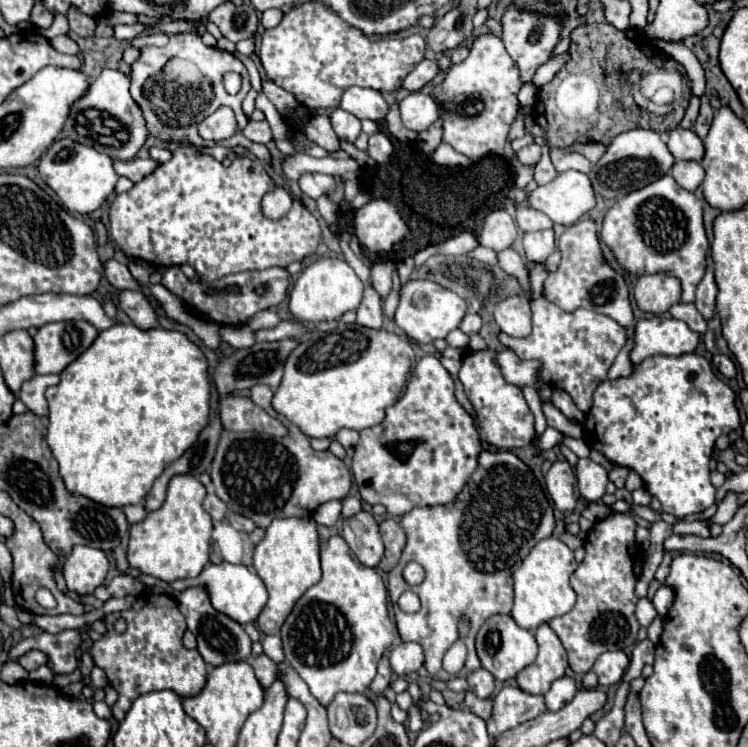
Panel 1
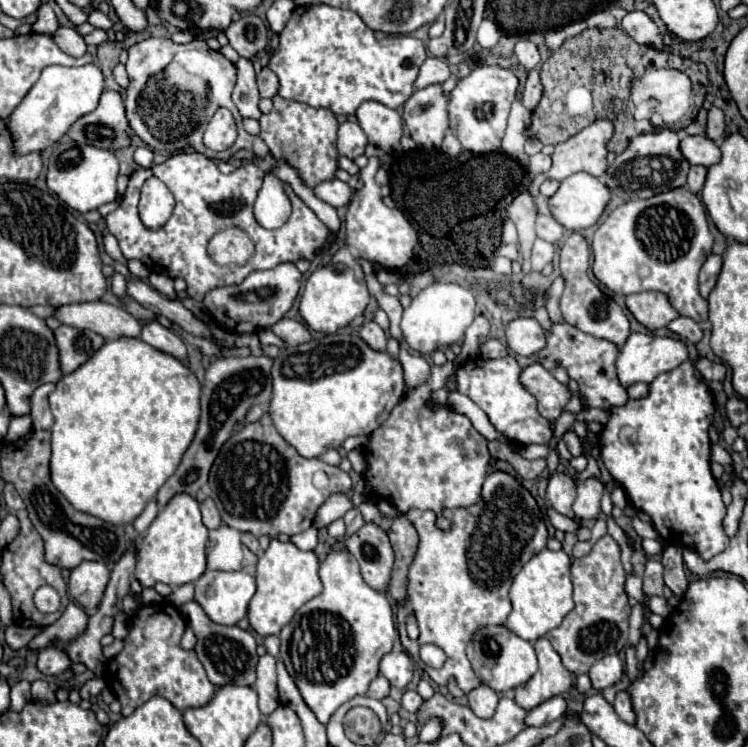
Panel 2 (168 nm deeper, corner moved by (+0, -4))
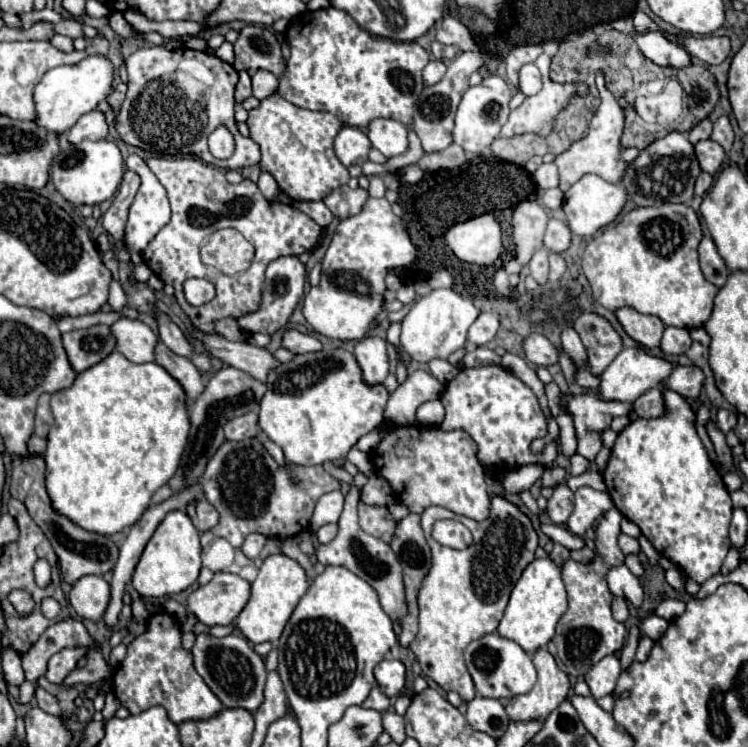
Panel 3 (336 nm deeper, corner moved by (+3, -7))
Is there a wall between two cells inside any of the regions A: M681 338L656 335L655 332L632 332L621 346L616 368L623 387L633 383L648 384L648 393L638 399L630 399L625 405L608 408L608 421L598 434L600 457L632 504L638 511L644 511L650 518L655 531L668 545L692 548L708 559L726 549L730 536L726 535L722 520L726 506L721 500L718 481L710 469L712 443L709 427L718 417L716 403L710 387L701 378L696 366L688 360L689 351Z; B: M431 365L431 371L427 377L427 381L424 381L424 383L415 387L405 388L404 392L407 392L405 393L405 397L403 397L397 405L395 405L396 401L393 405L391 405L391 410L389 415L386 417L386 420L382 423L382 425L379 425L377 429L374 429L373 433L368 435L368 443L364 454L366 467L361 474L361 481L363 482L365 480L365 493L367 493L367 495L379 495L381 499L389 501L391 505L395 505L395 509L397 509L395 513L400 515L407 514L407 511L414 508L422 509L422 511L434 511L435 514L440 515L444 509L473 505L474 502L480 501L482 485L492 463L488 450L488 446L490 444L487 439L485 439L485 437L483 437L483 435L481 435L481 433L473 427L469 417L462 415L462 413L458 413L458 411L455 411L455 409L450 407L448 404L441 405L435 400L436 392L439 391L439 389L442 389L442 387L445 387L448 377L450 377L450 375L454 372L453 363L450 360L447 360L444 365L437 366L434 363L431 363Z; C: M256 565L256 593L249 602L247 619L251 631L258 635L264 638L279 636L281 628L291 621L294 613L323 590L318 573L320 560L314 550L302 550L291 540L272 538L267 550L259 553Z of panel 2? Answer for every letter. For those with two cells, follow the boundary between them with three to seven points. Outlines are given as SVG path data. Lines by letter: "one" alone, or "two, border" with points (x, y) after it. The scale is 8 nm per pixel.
A: two, border (687, 360), (683, 360), (671, 370), (661, 372), (647, 383)
B: one
C: one

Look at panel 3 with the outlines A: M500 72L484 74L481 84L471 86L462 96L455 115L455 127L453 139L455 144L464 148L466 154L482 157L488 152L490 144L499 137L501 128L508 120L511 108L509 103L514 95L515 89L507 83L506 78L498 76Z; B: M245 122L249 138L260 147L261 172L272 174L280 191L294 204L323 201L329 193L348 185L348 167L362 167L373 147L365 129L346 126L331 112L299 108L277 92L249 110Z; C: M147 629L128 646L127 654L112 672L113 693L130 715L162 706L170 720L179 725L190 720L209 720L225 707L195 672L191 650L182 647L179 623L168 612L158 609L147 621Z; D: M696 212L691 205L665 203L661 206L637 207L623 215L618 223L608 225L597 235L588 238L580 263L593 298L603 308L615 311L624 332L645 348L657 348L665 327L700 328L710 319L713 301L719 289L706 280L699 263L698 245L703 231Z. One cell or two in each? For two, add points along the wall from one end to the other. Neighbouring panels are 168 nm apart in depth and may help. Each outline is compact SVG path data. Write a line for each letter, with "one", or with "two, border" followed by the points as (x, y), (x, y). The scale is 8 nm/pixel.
A: one
B: two, border (345, 125), (335, 135), (332, 146), (335, 155), (347, 167)
C: one
D: two, border (615, 311), (620, 307), (631, 307), (641, 313), (655, 315), (665, 326)

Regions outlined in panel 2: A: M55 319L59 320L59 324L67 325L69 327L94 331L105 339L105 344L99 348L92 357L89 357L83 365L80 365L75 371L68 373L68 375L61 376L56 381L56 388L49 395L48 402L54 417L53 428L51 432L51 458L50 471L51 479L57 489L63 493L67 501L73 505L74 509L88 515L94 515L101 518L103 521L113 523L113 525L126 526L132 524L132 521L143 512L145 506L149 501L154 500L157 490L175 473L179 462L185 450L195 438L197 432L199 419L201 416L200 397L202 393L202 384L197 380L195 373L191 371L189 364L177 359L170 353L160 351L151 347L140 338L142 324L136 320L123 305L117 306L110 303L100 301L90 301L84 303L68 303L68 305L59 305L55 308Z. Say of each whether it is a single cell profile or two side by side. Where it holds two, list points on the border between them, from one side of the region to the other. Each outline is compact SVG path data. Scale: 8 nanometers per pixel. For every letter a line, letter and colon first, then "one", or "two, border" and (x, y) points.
A: two, border (139, 338), (119, 336), (105, 342)

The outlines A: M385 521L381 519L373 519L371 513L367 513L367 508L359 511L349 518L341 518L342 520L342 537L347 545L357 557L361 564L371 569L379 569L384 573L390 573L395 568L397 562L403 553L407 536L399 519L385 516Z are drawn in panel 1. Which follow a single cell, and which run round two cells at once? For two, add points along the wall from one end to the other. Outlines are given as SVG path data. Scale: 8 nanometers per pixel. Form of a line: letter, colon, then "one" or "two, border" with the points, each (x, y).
A: two, border (379, 519), (378, 531), (383, 542), (384, 551), (377, 568)

